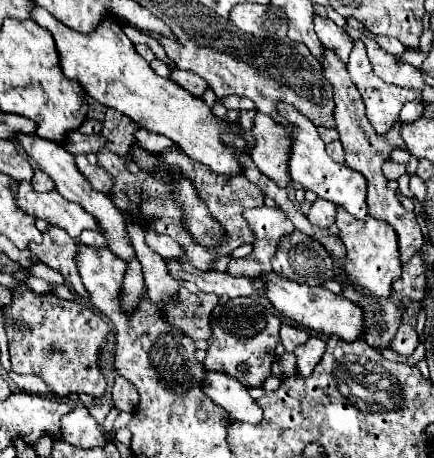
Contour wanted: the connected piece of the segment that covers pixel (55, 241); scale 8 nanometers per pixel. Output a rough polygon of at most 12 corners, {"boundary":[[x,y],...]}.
{"boundary":[[48,226],[32,244],[40,262],[56,268],[76,292],[88,294],[76,266],[78,242]]}

